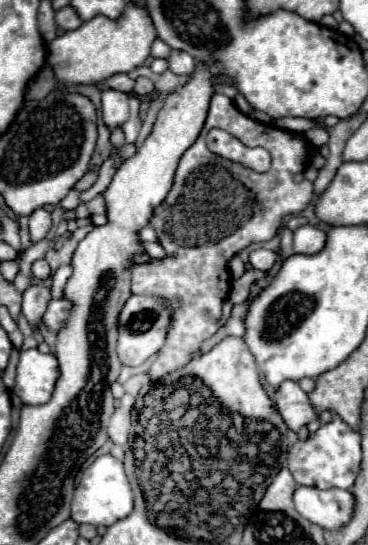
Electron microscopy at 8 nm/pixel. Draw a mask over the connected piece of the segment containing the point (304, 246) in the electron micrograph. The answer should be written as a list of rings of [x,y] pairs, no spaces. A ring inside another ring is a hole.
[[[300,225],[294,231],[294,253],[312,255],[326,243],[326,233],[314,225]]]

